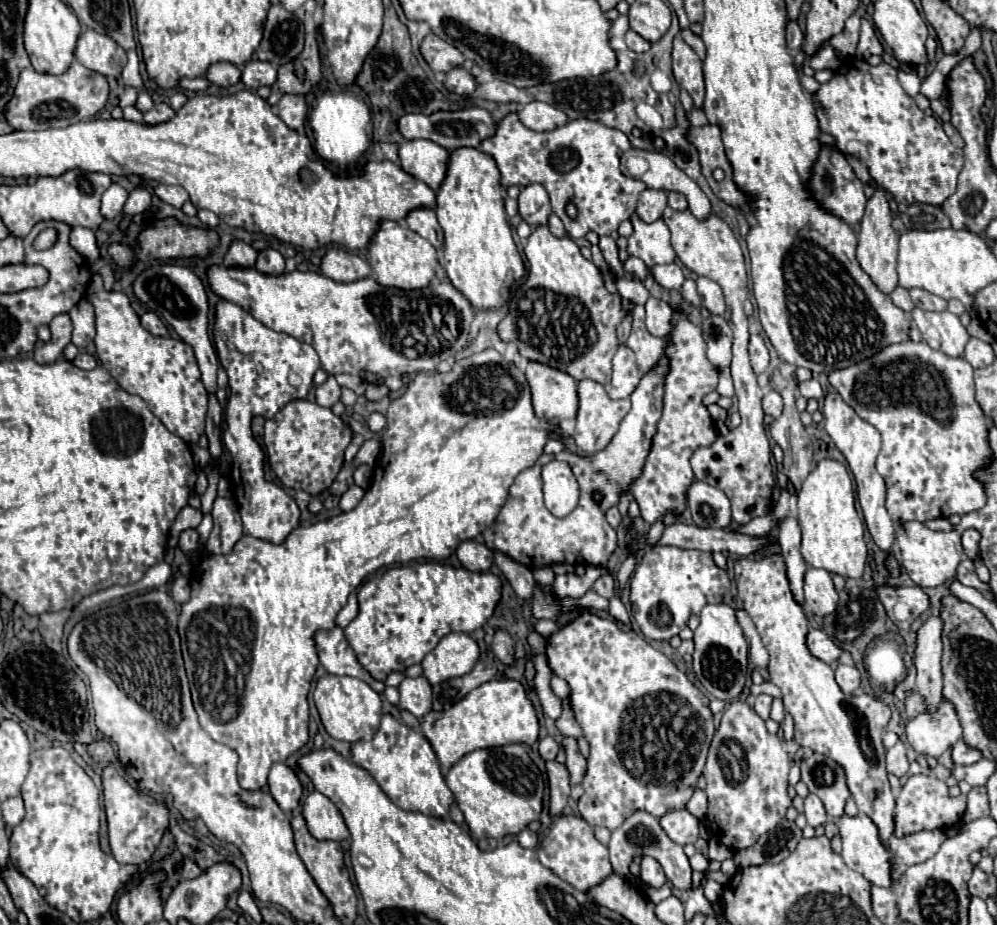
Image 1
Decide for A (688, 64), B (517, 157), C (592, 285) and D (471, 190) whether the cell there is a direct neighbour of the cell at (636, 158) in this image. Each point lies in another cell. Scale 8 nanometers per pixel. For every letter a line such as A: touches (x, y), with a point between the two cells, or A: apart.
A: apart
B: touches (628, 174)
C: apart
D: apart

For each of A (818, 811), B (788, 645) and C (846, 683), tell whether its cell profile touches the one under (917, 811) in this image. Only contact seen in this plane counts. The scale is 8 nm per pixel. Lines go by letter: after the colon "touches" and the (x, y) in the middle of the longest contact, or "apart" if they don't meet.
A: apart
B: touches (893, 815)
C: apart

